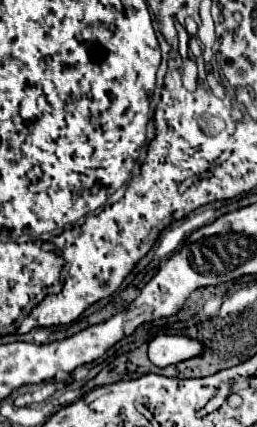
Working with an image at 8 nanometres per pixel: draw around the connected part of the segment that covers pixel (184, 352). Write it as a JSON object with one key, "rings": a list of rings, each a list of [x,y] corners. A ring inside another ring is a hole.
{"rings":[[[157,335],[149,343],[149,359],[157,367],[167,367],[183,359],[201,355],[203,345],[183,335]]]}

